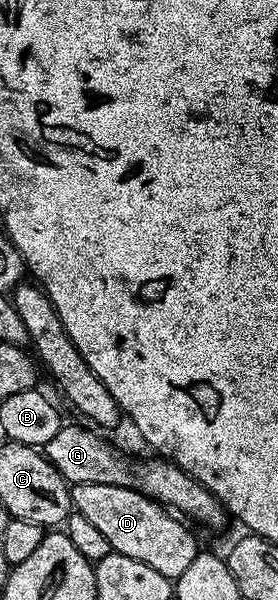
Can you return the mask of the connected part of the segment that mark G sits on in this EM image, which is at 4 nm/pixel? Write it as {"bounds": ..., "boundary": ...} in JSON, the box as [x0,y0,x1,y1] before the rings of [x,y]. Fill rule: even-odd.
{"bounds":[42,423,226,528],"boundary":[[[65,423],[58,430],[58,434],[54,434],[54,438],[50,438],[50,442],[42,446],[44,457],[58,470],[58,474],[62,474],[62,478],[68,481],[69,485],[105,484],[132,488],[156,501],[157,504],[163,504],[165,508],[175,510],[189,521],[197,520],[204,528],[223,526],[224,520],[226,521],[224,505],[213,492],[206,490],[206,486],[199,484],[189,472],[183,472],[179,466],[167,458],[131,460],[130,457],[123,456],[110,441],[103,440],[99,436],[101,435],[99,431],[83,423],[80,424]]]}

